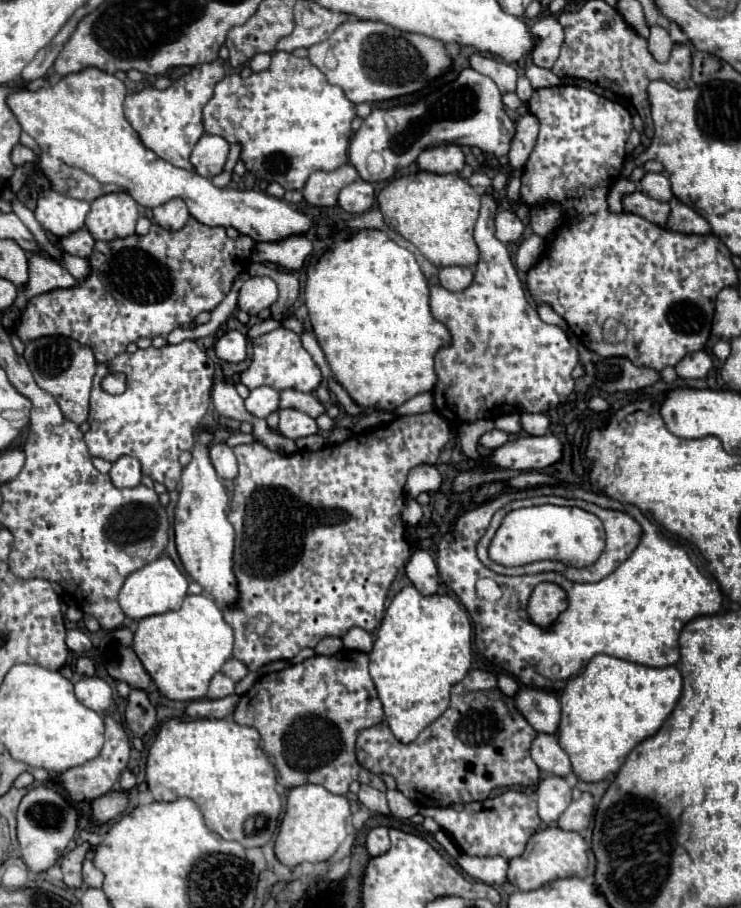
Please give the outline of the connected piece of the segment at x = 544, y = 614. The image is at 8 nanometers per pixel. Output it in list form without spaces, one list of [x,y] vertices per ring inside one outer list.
[[[540,582],[534,588],[526,610],[532,624],[548,630],[566,608],[568,608],[566,590],[554,582]]]

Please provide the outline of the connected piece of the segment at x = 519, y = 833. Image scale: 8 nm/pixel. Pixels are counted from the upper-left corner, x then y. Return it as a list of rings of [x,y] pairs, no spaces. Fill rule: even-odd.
[[[508,790],[488,802],[466,804],[464,810],[454,808],[422,808],[420,814],[434,818],[444,832],[448,832],[458,848],[470,856],[502,856],[506,860],[522,854],[530,834],[540,828],[540,818],[536,814],[536,800],[524,792]]]

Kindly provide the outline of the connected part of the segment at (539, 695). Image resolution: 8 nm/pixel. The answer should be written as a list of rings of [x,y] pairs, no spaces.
[[[522,686],[514,696],[518,712],[534,726],[536,732],[554,734],[560,722],[560,702],[544,690]]]

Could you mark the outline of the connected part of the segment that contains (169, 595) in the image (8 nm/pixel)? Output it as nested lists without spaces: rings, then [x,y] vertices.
[[[164,556],[164,558],[158,558],[158,560],[150,562],[150,564],[146,564],[140,570],[132,572],[126,578],[126,582],[124,582],[122,590],[120,590],[118,602],[120,602],[126,616],[140,620],[140,618],[146,618],[146,616],[178,610],[182,606],[186,590],[188,590],[186,576],[178,570],[178,566],[168,556]]]

